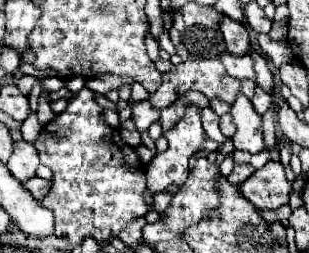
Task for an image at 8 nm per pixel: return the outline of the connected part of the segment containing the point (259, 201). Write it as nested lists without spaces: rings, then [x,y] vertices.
[[[269,161],[263,169],[255,171],[241,187],[241,195],[257,209],[279,209],[289,203],[289,181],[279,161]]]

